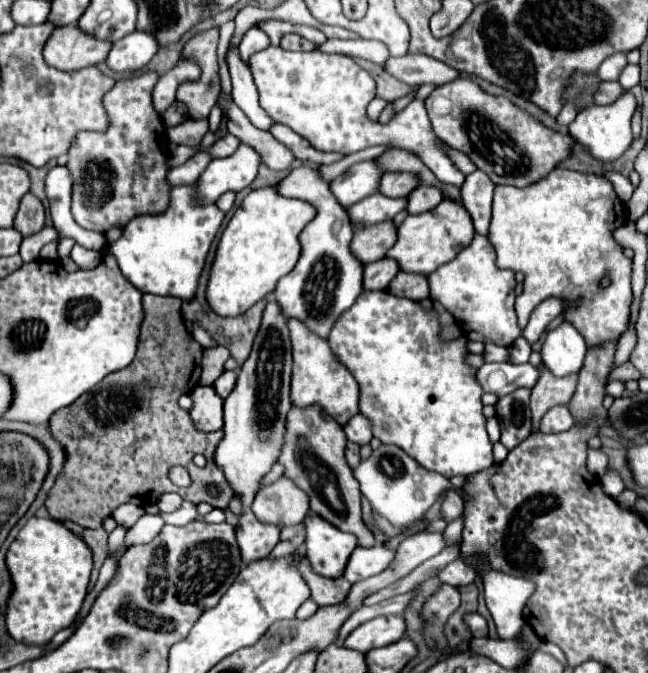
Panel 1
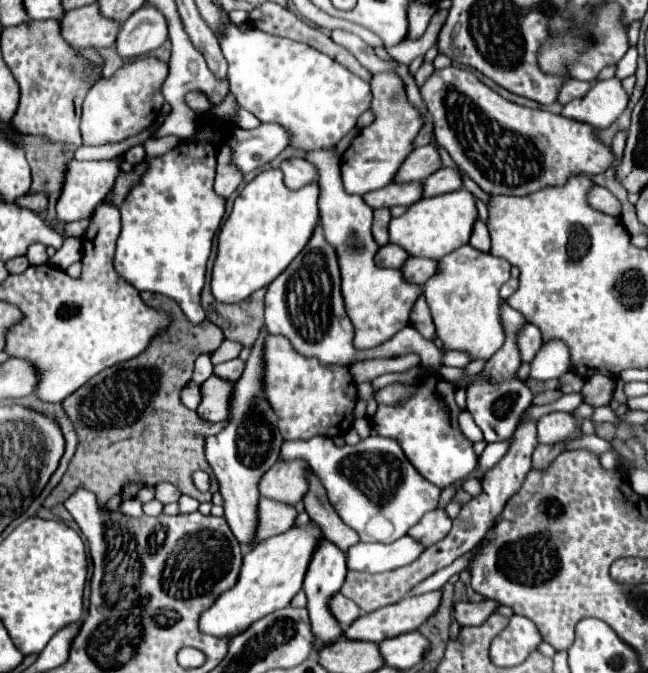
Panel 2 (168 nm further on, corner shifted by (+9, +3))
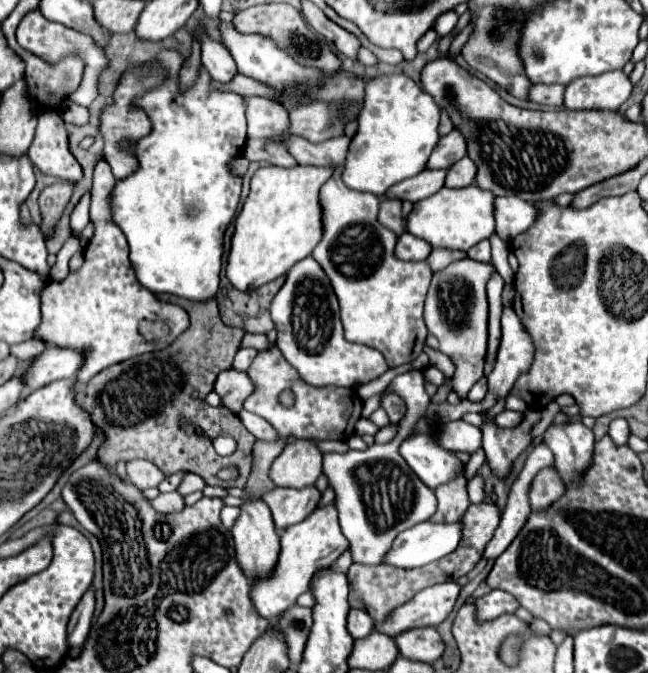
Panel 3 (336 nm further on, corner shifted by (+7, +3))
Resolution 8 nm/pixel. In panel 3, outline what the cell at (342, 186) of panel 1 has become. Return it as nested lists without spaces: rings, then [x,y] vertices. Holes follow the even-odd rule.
[[[380,75],[380,77],[372,77],[366,83],[366,99],[364,99],[364,109],[358,117],[358,131],[352,137],[350,149],[348,149],[348,157],[344,163],[344,173],[342,179],[350,189],[356,191],[368,191],[374,195],[384,195],[386,189],[390,189],[392,185],[414,177],[416,173],[420,173],[432,153],[432,149],[436,147],[440,135],[438,135],[438,121],[440,121],[440,109],[434,103],[434,99],[420,89],[408,75]]]

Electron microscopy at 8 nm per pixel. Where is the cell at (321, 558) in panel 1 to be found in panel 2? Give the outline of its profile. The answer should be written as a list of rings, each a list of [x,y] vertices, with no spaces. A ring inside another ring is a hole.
[[[324,539],[324,543],[318,545],[312,561],[310,561],[310,567],[306,571],[306,577],[304,577],[304,593],[308,597],[308,613],[310,613],[310,623],[312,623],[312,633],[316,635],[316,651],[320,651],[322,647],[334,643],[338,637],[342,637],[342,627],[340,623],[336,621],[336,617],[332,615],[330,611],[330,599],[340,591],[344,579],[346,579],[346,555],[334,547],[334,543],[328,543]]]

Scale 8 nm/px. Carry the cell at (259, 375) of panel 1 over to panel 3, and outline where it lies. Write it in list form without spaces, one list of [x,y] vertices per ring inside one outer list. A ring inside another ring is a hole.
[[[242,497],[244,503],[240,505],[240,515],[232,527],[232,535],[236,541],[236,559],[244,571],[244,575],[248,575],[248,579],[256,579],[258,575],[266,575],[266,571],[270,571],[270,567],[274,567],[276,559],[278,559],[278,533],[270,515],[268,505],[264,503],[262,497]]]

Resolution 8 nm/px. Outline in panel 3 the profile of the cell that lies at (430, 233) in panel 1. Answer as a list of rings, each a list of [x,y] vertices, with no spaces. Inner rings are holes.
[[[474,185],[462,189],[448,189],[414,203],[416,209],[406,217],[404,229],[418,239],[424,239],[432,249],[458,249],[468,251],[478,241],[488,239],[494,233],[494,209],[492,209],[494,195],[490,191],[482,191]]]

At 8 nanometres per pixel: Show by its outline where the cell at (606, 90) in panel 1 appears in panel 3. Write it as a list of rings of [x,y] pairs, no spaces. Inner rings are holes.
[[[532,85],[530,101],[544,103],[552,107],[562,107],[566,85]]]

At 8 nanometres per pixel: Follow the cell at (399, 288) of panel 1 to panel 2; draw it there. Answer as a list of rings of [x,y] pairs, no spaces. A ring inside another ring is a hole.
[[[410,257],[404,263],[402,273],[404,273],[404,277],[408,281],[424,285],[436,273],[436,267],[438,267],[438,261],[434,261],[434,259],[416,259],[416,257]]]

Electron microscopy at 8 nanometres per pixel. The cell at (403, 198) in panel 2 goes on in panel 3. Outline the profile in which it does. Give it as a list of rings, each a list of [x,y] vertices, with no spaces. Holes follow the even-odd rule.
[[[424,169],[422,173],[390,187],[390,191],[386,191],[384,197],[416,203],[420,199],[426,199],[426,197],[434,195],[444,185],[444,177],[446,177],[446,171],[442,171],[442,169],[436,169],[436,171]]]

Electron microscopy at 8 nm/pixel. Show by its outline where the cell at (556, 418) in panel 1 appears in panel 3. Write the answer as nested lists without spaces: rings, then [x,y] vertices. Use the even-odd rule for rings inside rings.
[[[580,421],[550,425],[542,437],[542,443],[546,443],[554,453],[554,469],[560,473],[564,485],[590,465],[594,435]]]

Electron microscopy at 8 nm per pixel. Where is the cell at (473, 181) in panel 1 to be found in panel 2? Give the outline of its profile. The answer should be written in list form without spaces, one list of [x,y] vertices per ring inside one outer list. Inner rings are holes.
[[[476,221],[474,225],[474,233],[470,237],[470,245],[476,247],[478,251],[488,253],[490,251],[490,235],[488,235],[488,227],[482,221]]]

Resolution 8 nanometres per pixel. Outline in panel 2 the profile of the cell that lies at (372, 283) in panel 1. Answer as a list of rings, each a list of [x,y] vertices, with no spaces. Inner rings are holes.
[[[388,243],[388,245],[380,247],[380,251],[378,251],[378,255],[376,255],[376,263],[378,263],[380,267],[400,269],[400,267],[406,263],[408,257],[410,257],[410,255],[404,253],[402,247],[396,247],[394,243]]]

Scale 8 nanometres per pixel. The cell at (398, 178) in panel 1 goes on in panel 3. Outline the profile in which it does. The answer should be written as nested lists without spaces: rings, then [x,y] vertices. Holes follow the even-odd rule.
[[[450,131],[434,147],[426,163],[426,169],[448,169],[456,161],[460,161],[464,155],[466,155],[466,143],[462,141],[462,135],[458,131]]]

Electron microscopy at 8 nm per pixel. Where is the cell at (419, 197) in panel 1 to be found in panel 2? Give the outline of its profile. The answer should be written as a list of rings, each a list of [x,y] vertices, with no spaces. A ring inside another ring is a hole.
[[[456,167],[438,169],[424,181],[424,197],[452,193],[458,189],[462,189],[462,173]]]

